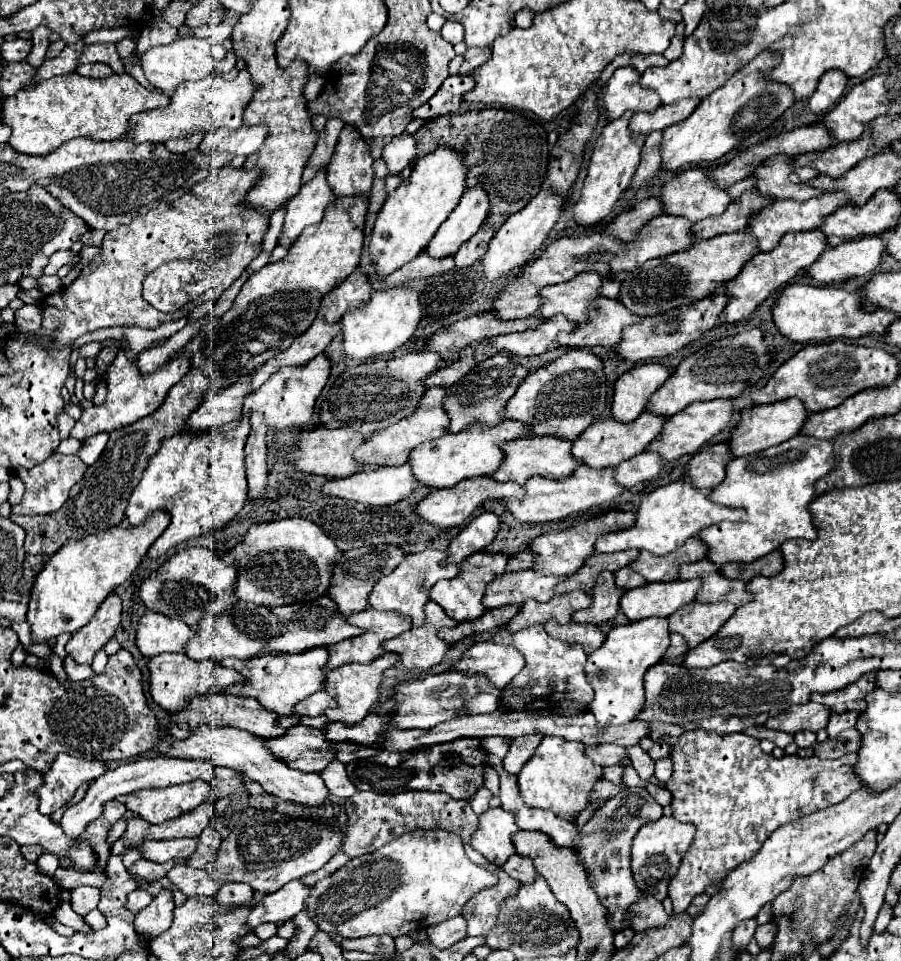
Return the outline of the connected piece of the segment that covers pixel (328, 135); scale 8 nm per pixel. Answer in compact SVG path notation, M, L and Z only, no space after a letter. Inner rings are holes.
M330 118L324 126L324 130L320 132L318 140L316 140L316 148L312 152L312 156L308 158L306 162L306 168L304 168L304 176L302 176L302 182L310 182L314 178L314 174L328 166L330 164L330 158L334 154L334 148L336 148L336 140L338 140L338 134L340 130L344 128L344 122L338 120L338 118Z

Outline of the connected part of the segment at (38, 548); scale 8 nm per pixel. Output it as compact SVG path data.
M192 368L178 384L172 386L172 390L168 392L166 400L162 402L162 406L154 412L154 414L148 414L146 418L130 424L130 426L124 426L120 430L112 430L110 432L110 440L104 448L104 452L100 454L100 458L86 470L84 478L72 488L70 492L70 498L66 500L66 504L52 512L52 514L32 514L32 516L10 516L14 522L18 522L24 530L26 530L26 542L24 542L24 548L28 554L48 554L52 556L54 552L58 552L66 540L70 538L84 538L84 536L90 536L90 534L98 534L102 530L108 530L116 524L120 524L124 520L124 510L128 506L128 498L134 490L134 486L140 482L140 476L144 472L144 468L148 466L148 460L152 454L158 452L158 446L160 446L160 440L162 438L170 438L174 436L178 430L182 430L186 418L194 412L194 408L198 408L198 404L202 404L206 400L206 394L212 394L212 384L210 384L210 378L206 374L202 374L202 370L198 368Z

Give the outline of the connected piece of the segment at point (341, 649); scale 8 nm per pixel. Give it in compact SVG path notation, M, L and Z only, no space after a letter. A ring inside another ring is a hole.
M366 608L362 612L352 612L348 618L346 618L350 624L354 626L360 626L364 628L364 632L360 636L354 636L354 638L348 638L348 640L342 640L334 646L326 646L328 650L328 662L326 662L326 670L334 670L342 664L348 664L348 662L358 662L358 664L368 664L372 662L374 658L382 656L382 642L388 640L388 638L396 638L400 636L402 632L410 630L410 618L402 616L402 614L394 614L394 612L376 612L374 608Z

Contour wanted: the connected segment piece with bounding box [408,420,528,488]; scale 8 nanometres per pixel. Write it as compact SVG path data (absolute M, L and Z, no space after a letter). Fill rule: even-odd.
M504 420L502 424L494 428L474 424L466 428L464 432L458 432L458 434L448 432L436 440L422 442L422 446L416 446L410 452L408 464L412 466L412 474L418 484L428 486L428 488L452 488L460 480L466 480L466 478L492 476L504 456L498 444L524 438L526 434L528 434L528 426L524 426L522 422L512 422L512 420Z

